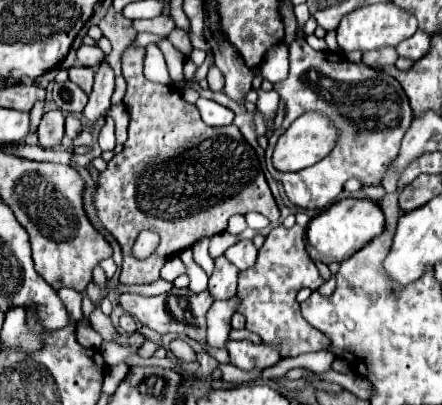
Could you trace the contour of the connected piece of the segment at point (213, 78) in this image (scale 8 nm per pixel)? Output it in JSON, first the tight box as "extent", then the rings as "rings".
{"extent":[208,66,224,92],"rings":[[[212,66],[208,72],[208,84],[210,84],[210,90],[216,90],[216,92],[224,88],[224,76],[216,66]]]}

